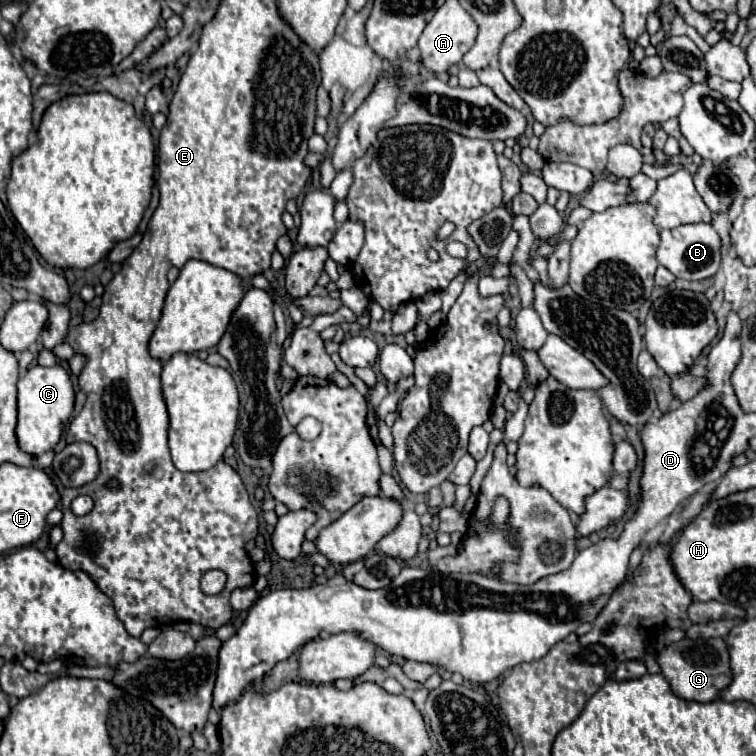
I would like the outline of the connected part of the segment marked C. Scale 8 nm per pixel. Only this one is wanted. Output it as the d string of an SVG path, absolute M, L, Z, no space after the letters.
M31 366L27 374L17 384L19 396L17 396L17 444L23 452L31 454L33 458L41 456L43 452L49 452L55 448L55 444L61 440L65 422L69 420L73 412L75 392L69 378L69 372L65 372L61 366Z

